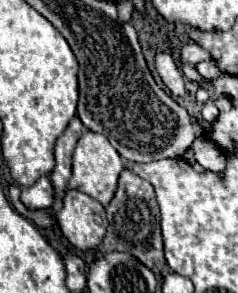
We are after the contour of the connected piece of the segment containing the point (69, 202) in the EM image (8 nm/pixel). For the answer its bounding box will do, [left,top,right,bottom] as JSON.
[56,188,108,250]

